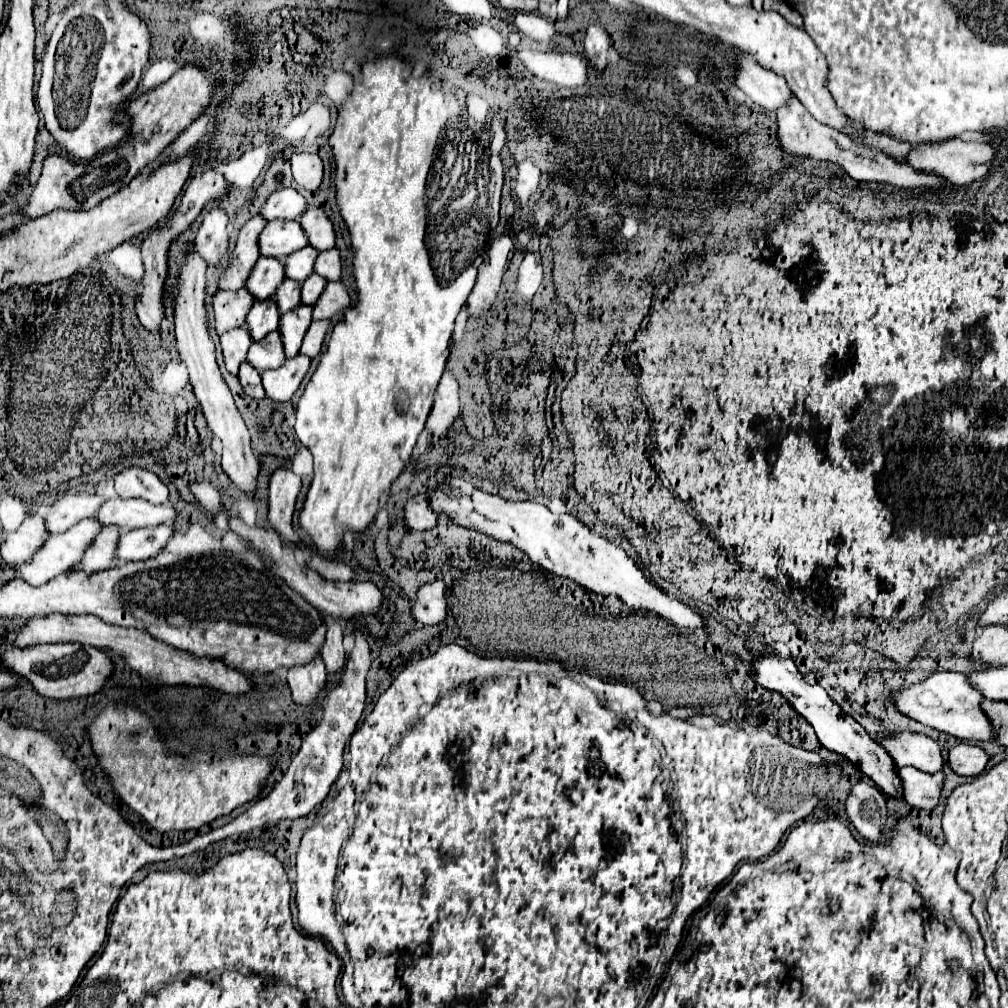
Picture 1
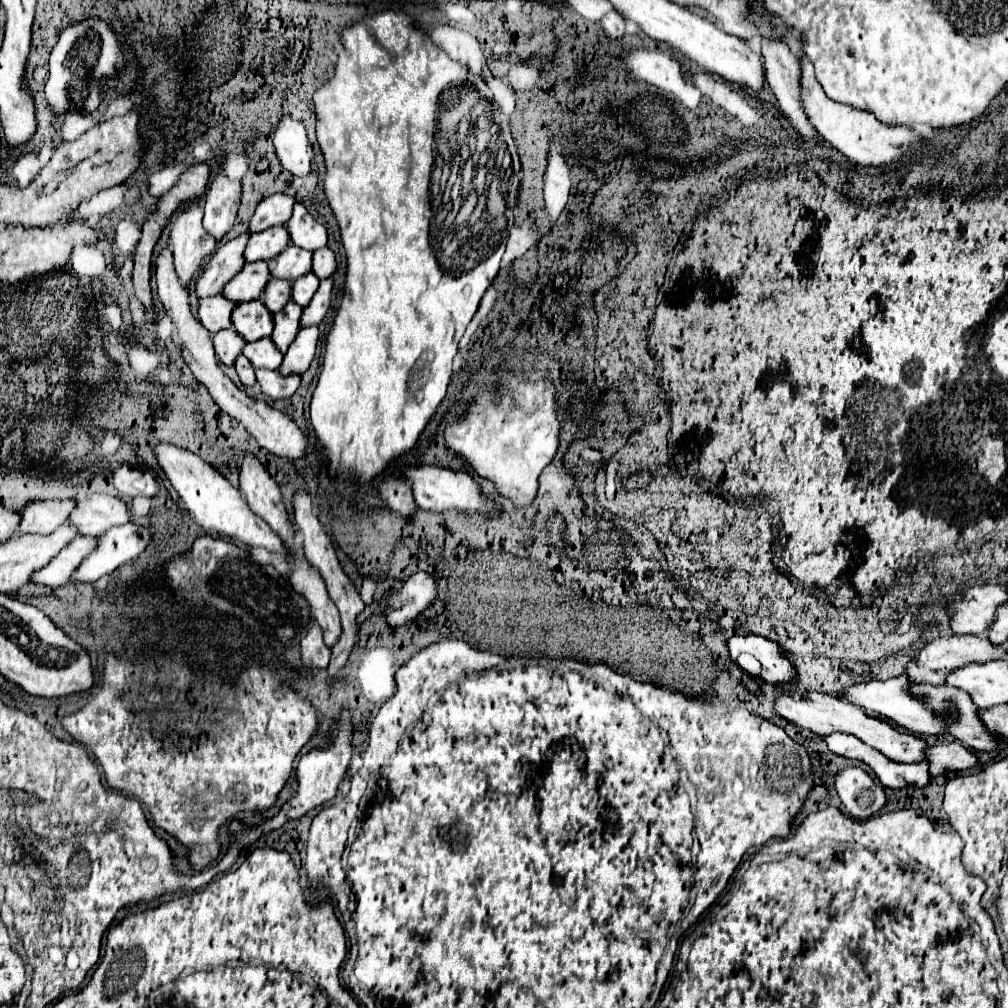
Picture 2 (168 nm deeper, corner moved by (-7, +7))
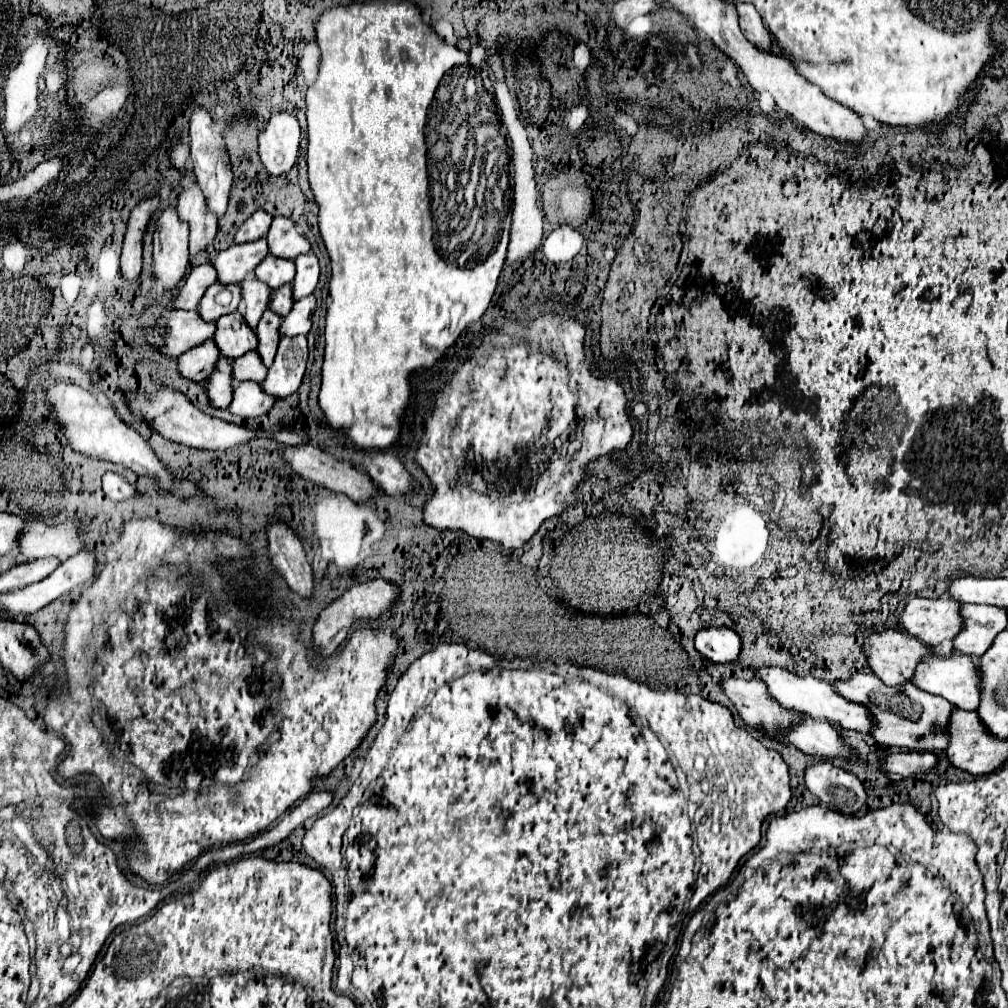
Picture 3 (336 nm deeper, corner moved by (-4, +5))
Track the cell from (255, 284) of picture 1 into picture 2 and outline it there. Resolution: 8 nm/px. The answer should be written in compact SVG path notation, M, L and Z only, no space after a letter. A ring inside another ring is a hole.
M266 261L248 263L240 269L238 275L234 275L222 289L222 297L226 297L232 303L244 303L254 301L262 295L262 285L270 279L270 273L266 273L268 265Z

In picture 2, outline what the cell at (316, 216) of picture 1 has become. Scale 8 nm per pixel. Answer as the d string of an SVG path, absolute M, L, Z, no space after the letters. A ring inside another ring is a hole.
M302 203L294 205L294 213L292 213L290 221L286 223L286 229L288 229L290 243L298 245L302 249L316 251L320 247L326 247L326 243L328 243L324 225L320 225Z

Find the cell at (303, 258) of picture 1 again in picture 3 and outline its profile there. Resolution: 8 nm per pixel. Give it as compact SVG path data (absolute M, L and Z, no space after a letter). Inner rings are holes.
M267 255L255 269L259 281L267 283L271 289L291 283L295 277L295 261L291 259L275 259L275 255Z

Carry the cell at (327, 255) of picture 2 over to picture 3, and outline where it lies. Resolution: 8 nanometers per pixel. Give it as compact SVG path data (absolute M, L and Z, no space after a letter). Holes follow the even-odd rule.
M315 253L299 255L295 259L295 265L297 265L297 275L293 279L293 297L301 299L315 291L315 287L319 283L321 267L319 267L319 259Z

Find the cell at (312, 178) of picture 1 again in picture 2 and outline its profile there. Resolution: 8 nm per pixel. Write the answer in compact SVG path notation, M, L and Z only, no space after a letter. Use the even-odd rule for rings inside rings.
M282 115L272 143L274 153L286 171L294 175L306 175L310 171L306 129L300 121L292 121L292 115Z

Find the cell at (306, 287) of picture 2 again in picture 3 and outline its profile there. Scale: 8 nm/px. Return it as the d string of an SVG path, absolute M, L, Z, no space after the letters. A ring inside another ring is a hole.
M283 285L283 287L279 287L277 291L273 291L273 295L271 295L271 309L275 311L275 313L279 313L279 315L287 315L289 311L291 311L291 307L293 307L293 303L295 303L295 299L291 297L291 285Z

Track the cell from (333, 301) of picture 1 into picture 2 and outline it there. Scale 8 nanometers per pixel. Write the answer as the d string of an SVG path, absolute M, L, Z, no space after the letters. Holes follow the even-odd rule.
M332 279L320 281L318 291L314 293L312 301L302 311L302 317L300 317L300 327L302 329L318 325L322 321L322 317L326 315L326 311L330 307L330 297L332 297Z

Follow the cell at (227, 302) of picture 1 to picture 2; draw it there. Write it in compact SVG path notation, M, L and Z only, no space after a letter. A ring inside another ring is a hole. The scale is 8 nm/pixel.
M222 295L206 297L198 303L198 321L210 333L218 333L222 329L230 329L230 305Z

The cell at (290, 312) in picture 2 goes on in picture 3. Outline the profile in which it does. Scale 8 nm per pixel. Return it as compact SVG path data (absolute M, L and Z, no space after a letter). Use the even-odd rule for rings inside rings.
M267 309L257 325L257 337L259 337L259 345L257 345L257 353L261 355L263 363L267 367L271 367L273 359L275 359L275 351L277 351L277 345L279 345L279 323L283 321L281 315L275 315L271 309Z

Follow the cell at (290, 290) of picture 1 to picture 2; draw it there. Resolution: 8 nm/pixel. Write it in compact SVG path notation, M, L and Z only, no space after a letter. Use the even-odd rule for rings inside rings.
M270 279L264 287L264 295L260 297L260 301L270 313L278 313L278 309L282 309L286 301L290 301L290 283L282 279Z

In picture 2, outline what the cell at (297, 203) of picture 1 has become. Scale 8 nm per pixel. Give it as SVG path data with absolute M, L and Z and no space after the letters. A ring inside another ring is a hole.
M276 193L276 195L262 199L260 205L256 207L252 219L250 219L248 231L260 233L260 231L266 231L266 229L276 227L276 225L286 225L294 203L296 201L290 195L282 195L282 193Z

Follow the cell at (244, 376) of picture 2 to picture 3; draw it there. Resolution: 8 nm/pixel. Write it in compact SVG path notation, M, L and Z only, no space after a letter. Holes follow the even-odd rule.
M219 359L215 371L209 375L209 385L207 385L207 395L213 407L227 409L231 403L235 379L231 379L231 363L233 359Z

